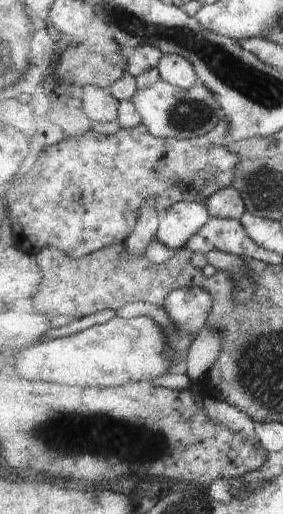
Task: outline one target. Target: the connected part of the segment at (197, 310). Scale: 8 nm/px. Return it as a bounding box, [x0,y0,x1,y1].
[164,286,214,340]

